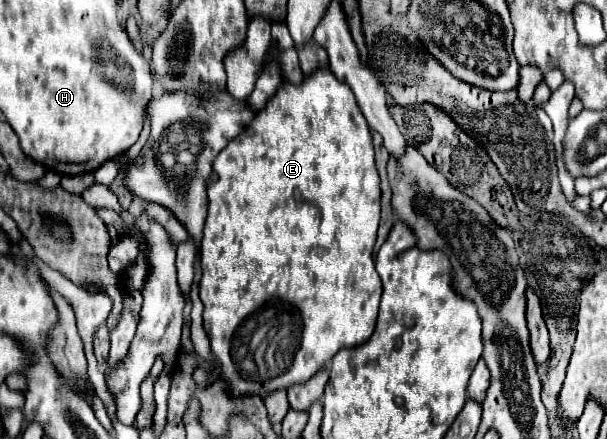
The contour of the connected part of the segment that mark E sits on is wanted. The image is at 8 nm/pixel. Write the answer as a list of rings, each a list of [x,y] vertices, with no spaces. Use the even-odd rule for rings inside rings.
[[[317,69],[311,77],[305,77],[299,87],[285,83],[261,109],[255,121],[217,155],[213,163],[219,179],[207,187],[209,197],[209,215],[205,221],[205,231],[201,239],[201,283],[199,297],[205,305],[203,311],[203,327],[211,341],[211,351],[221,363],[219,379],[227,385],[229,395],[243,397],[249,393],[273,393],[277,389],[289,389],[291,385],[301,385],[309,381],[317,371],[325,369],[333,355],[345,347],[357,347],[365,343],[375,331],[379,297],[381,297],[381,279],[375,271],[375,263],[371,259],[377,227],[379,227],[379,175],[375,169],[373,143],[371,133],[361,115],[355,95],[349,85],[337,81],[337,77],[329,69]]]

